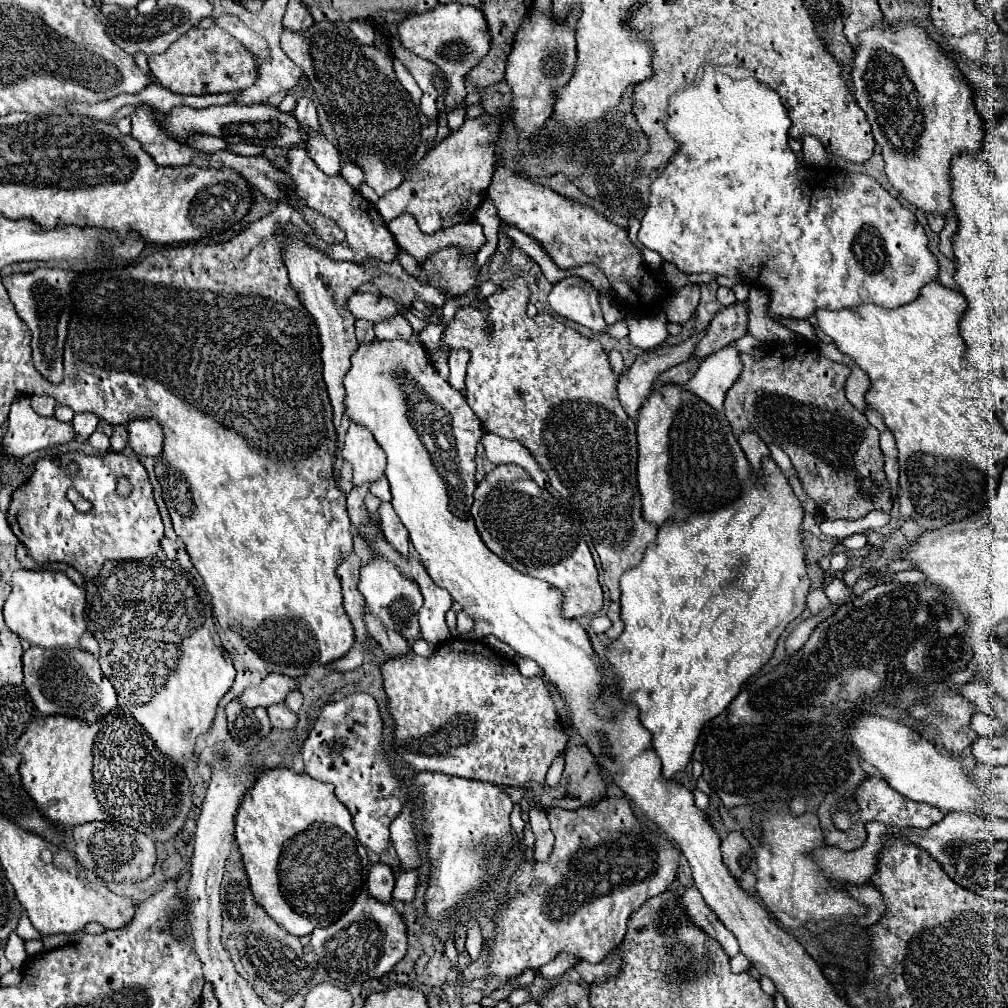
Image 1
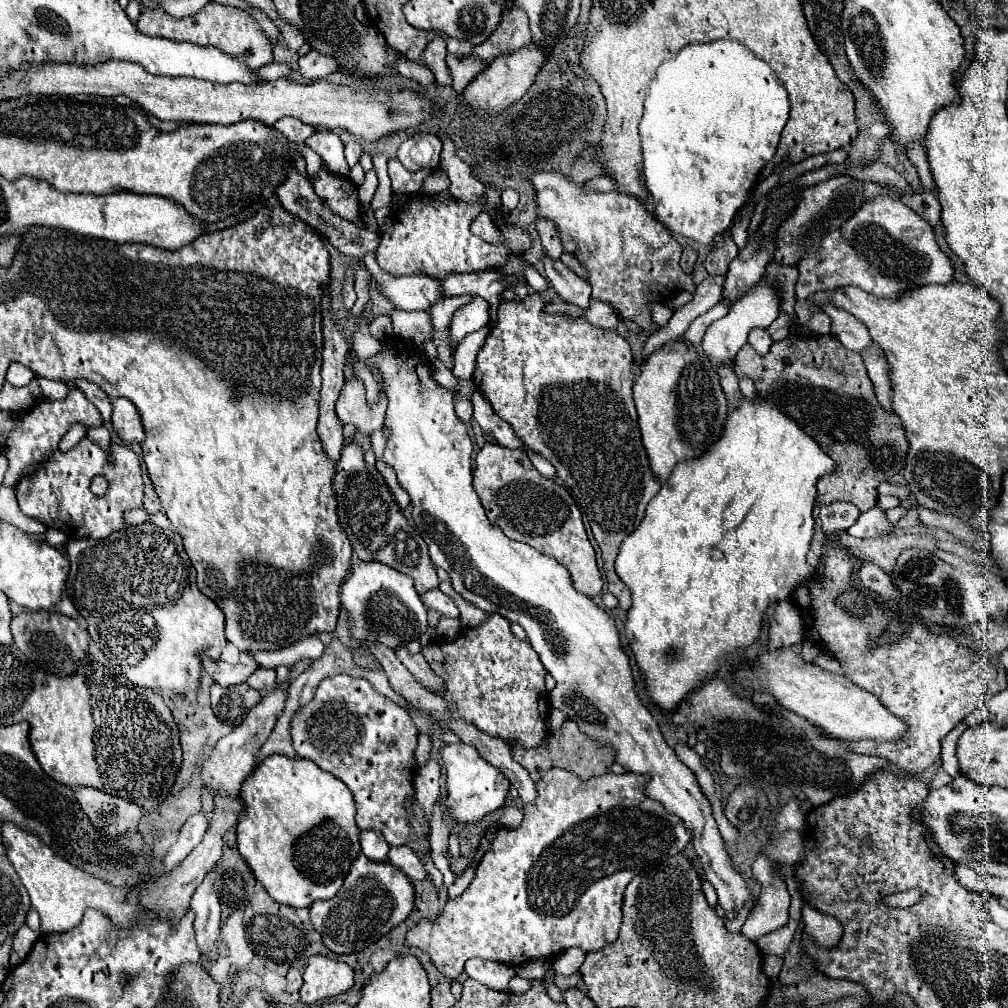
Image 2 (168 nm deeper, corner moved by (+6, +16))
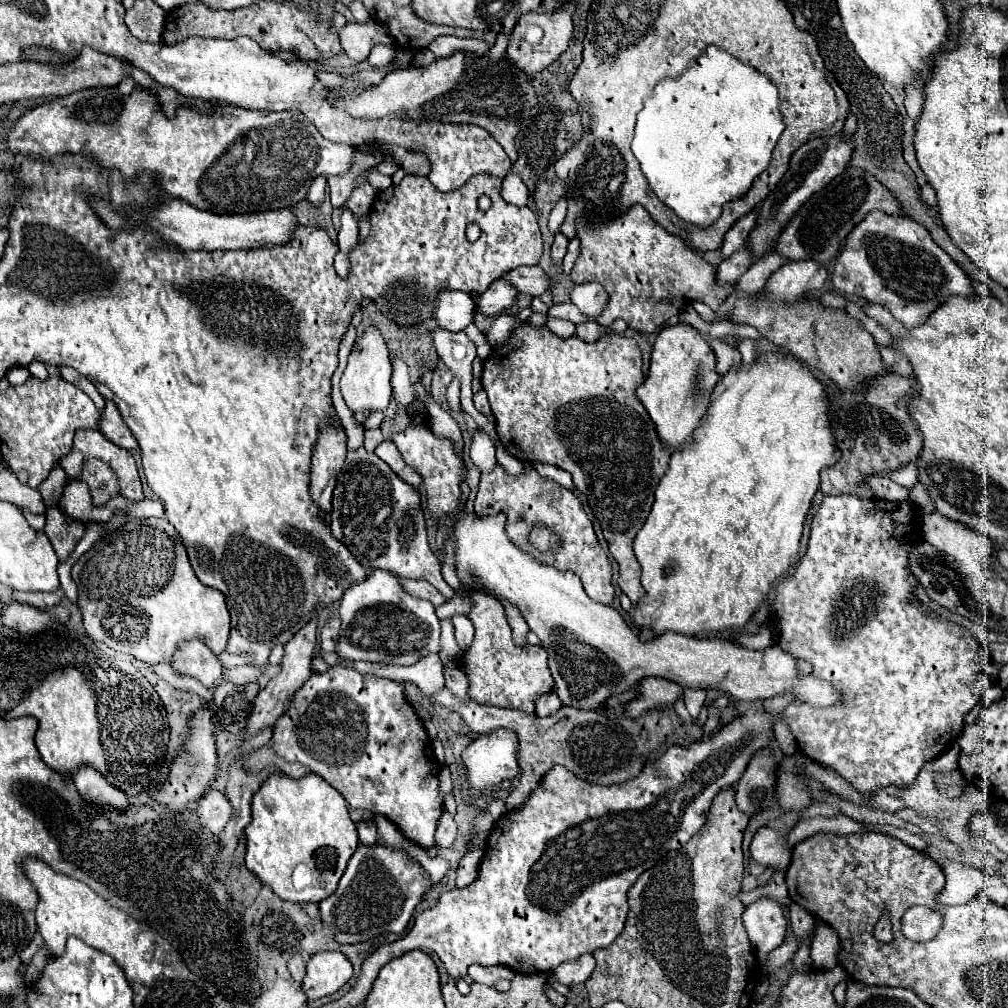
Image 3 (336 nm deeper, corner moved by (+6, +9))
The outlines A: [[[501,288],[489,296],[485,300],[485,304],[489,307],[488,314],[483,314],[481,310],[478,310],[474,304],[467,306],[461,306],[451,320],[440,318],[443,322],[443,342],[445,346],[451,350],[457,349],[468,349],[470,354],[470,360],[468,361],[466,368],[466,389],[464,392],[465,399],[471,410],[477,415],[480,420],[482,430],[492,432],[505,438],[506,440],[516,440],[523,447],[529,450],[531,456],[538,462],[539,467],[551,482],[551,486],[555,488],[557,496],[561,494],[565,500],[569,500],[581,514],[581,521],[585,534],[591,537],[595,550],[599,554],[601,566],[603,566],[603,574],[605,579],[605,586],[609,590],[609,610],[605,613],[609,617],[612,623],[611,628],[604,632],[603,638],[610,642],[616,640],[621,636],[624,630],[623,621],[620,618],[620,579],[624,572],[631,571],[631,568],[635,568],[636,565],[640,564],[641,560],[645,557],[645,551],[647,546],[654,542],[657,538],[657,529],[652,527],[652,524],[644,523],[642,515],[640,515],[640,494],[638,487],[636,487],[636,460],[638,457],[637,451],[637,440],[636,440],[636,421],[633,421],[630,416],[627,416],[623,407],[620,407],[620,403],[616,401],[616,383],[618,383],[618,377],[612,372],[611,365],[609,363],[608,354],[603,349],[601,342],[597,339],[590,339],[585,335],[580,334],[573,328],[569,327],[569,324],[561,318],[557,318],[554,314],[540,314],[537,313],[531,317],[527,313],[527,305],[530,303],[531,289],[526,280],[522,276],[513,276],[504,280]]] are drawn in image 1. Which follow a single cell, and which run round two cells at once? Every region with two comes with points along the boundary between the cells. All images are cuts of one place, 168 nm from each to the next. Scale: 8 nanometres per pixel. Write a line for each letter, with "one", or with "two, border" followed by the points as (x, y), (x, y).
A: one

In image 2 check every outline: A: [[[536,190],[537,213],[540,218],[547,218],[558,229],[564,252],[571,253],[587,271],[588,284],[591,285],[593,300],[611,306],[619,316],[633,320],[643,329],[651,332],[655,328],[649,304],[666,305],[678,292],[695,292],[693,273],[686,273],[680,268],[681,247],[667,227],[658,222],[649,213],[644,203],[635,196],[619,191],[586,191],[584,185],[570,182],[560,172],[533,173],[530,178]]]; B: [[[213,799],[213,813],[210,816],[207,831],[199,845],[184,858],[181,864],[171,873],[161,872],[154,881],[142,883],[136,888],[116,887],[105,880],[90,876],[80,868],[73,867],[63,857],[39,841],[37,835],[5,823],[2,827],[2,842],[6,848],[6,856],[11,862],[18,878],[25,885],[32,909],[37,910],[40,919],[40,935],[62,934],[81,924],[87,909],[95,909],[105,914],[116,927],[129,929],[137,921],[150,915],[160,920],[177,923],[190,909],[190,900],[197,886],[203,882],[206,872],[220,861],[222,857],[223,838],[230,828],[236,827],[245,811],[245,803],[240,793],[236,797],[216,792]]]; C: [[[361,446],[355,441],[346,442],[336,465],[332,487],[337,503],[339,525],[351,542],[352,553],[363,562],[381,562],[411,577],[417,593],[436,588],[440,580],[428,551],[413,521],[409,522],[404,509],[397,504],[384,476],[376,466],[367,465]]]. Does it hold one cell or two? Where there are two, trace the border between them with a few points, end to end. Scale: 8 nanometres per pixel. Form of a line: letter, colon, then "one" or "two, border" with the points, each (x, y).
A: one
B: one
C: one

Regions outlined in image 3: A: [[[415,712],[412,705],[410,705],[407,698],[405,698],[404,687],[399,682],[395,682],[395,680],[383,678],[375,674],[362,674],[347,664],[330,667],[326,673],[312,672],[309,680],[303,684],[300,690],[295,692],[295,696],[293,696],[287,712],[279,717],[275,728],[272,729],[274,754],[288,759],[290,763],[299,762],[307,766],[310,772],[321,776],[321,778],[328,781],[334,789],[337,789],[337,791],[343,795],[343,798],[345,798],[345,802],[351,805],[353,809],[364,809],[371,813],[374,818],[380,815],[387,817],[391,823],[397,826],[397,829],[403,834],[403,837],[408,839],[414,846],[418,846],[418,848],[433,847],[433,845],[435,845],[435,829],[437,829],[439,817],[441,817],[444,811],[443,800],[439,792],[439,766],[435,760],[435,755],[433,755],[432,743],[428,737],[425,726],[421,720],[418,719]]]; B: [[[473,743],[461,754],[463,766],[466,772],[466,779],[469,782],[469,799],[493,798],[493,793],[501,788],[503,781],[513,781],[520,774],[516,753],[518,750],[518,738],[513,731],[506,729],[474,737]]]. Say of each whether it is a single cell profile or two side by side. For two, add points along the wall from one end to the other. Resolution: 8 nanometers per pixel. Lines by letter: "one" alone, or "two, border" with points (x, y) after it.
A: one
B: one

